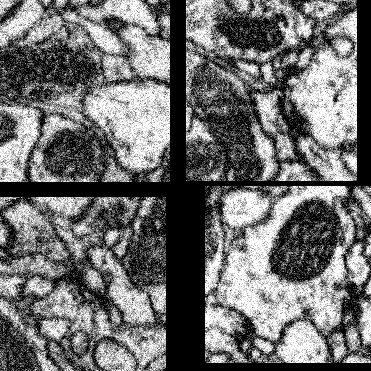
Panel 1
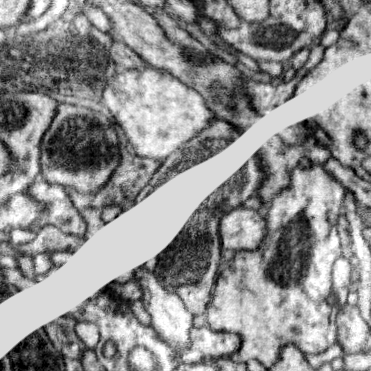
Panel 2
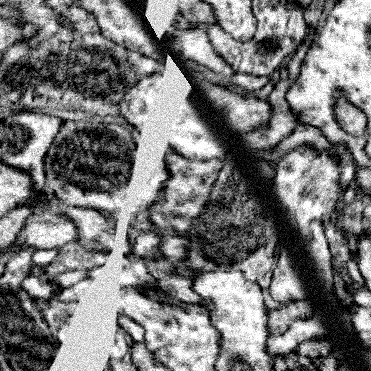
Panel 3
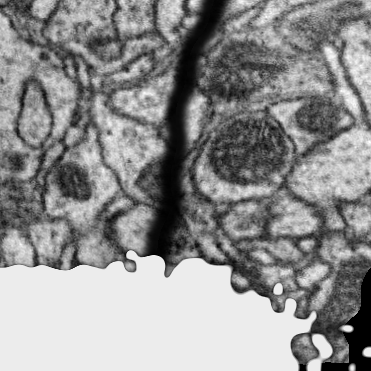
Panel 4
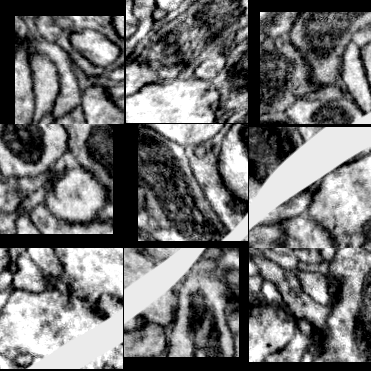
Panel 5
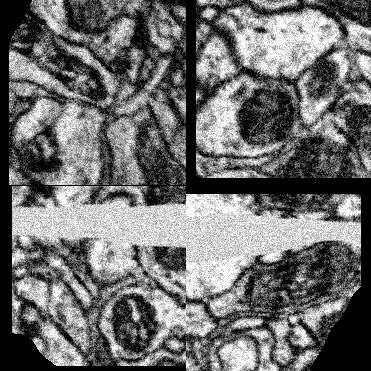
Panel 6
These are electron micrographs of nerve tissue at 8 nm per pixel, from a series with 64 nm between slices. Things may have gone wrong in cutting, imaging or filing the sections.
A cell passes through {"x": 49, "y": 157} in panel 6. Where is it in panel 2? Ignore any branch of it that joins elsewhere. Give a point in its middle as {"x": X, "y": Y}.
{"x": 205, "y": 343}

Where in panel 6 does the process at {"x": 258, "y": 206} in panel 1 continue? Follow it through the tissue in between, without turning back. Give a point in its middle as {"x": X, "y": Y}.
{"x": 112, "y": 255}

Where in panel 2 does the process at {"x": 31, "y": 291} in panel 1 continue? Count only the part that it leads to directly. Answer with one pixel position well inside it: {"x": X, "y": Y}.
{"x": 57, "y": 259}

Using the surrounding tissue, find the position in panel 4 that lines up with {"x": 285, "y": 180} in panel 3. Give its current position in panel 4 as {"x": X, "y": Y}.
{"x": 101, "y": 178}

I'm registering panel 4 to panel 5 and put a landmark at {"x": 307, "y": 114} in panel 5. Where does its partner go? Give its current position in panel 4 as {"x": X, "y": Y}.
{"x": 283, "y": 112}

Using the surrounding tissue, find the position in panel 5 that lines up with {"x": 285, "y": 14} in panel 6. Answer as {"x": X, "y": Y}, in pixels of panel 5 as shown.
{"x": 366, "y": 208}

